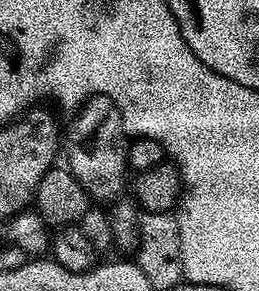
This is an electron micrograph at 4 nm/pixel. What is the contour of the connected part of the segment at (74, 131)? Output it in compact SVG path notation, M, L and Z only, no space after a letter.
M91 97L80 106L77 118L69 129L69 172L79 179L85 192L97 203L116 202L121 192L126 192L129 168L129 141L123 127L119 107L110 97Z

